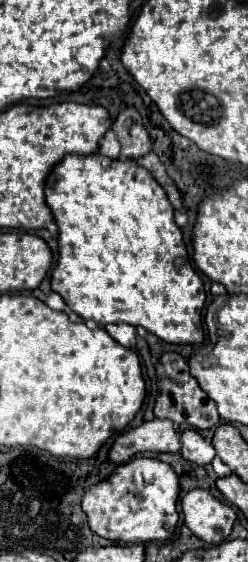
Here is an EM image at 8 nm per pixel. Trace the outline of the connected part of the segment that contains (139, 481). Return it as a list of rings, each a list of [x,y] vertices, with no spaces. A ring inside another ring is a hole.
[[[134,457],[129,463],[119,465],[109,479],[93,485],[83,495],[81,507],[87,513],[91,531],[107,541],[123,545],[151,541],[163,543],[173,537],[179,521],[179,513],[175,509],[179,491],[179,475],[171,465],[159,459]]]

